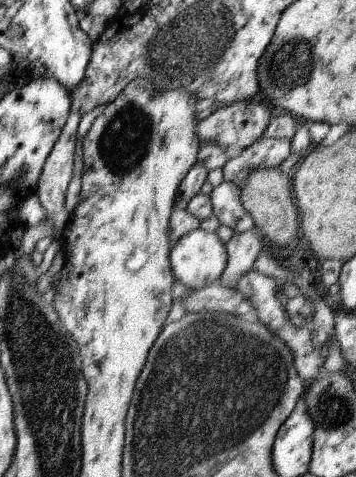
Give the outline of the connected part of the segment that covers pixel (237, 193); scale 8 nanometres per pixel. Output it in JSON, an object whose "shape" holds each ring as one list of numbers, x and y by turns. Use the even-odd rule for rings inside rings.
{"shape":[[223,181,210,194,213,214,220,225,226,225,235,233,246,233,256,225,241,201,241,187]]}

